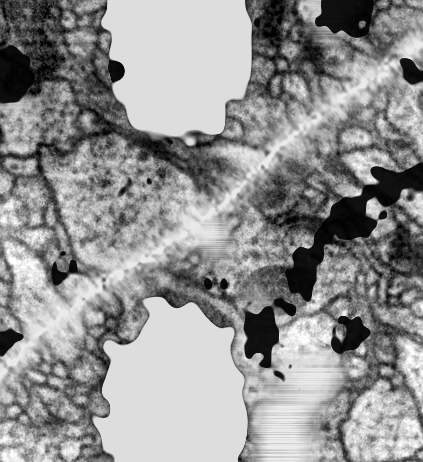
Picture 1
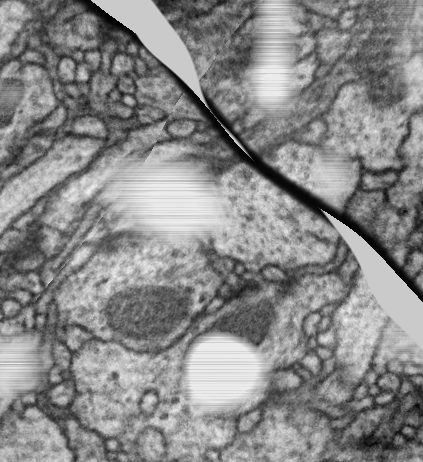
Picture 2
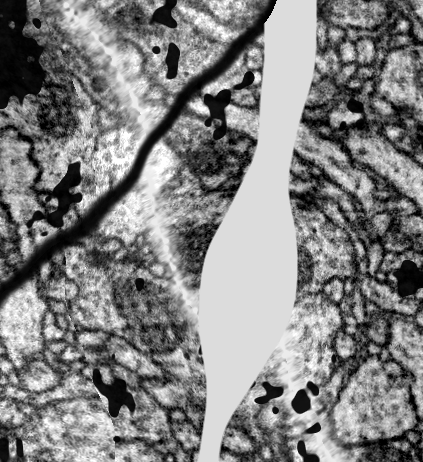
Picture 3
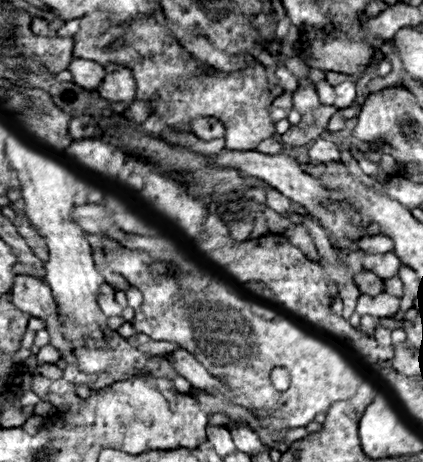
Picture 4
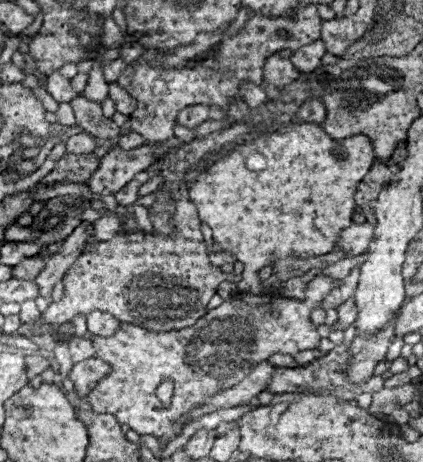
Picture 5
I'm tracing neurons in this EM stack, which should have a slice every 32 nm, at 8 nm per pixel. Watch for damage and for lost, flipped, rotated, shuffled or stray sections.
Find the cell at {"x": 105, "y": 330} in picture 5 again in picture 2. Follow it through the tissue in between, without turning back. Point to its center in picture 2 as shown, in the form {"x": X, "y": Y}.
{"x": 73, "y": 338}

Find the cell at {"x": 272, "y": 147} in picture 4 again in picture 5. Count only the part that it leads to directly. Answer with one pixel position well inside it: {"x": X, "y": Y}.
{"x": 131, "y": 141}

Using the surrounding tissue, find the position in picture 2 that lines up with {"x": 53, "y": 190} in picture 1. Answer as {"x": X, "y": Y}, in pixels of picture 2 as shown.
{"x": 345, "y": 205}

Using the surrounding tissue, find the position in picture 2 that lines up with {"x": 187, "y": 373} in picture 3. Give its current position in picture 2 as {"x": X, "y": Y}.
{"x": 192, "y": 413}

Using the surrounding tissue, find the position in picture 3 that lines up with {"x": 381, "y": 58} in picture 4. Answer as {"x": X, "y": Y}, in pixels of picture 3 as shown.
{"x": 400, "y": 14}

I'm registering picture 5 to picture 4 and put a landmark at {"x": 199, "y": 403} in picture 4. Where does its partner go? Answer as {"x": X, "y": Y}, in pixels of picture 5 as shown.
{"x": 247, "y": 414}

